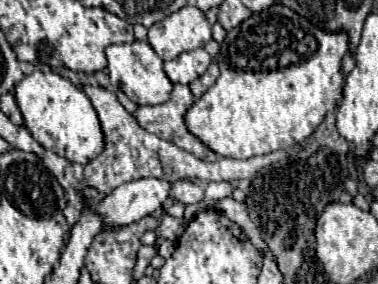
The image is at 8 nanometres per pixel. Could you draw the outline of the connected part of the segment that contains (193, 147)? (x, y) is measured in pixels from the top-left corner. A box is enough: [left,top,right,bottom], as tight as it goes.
[132,84,218,162]

